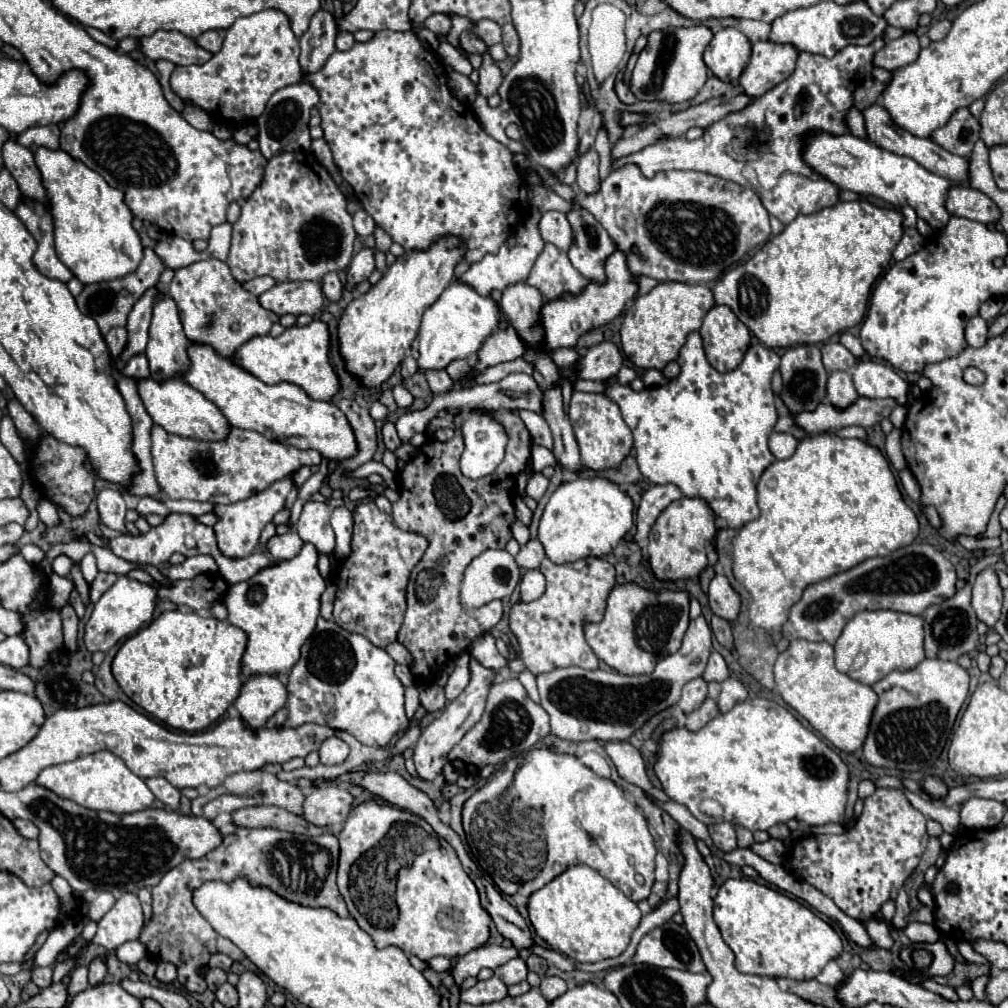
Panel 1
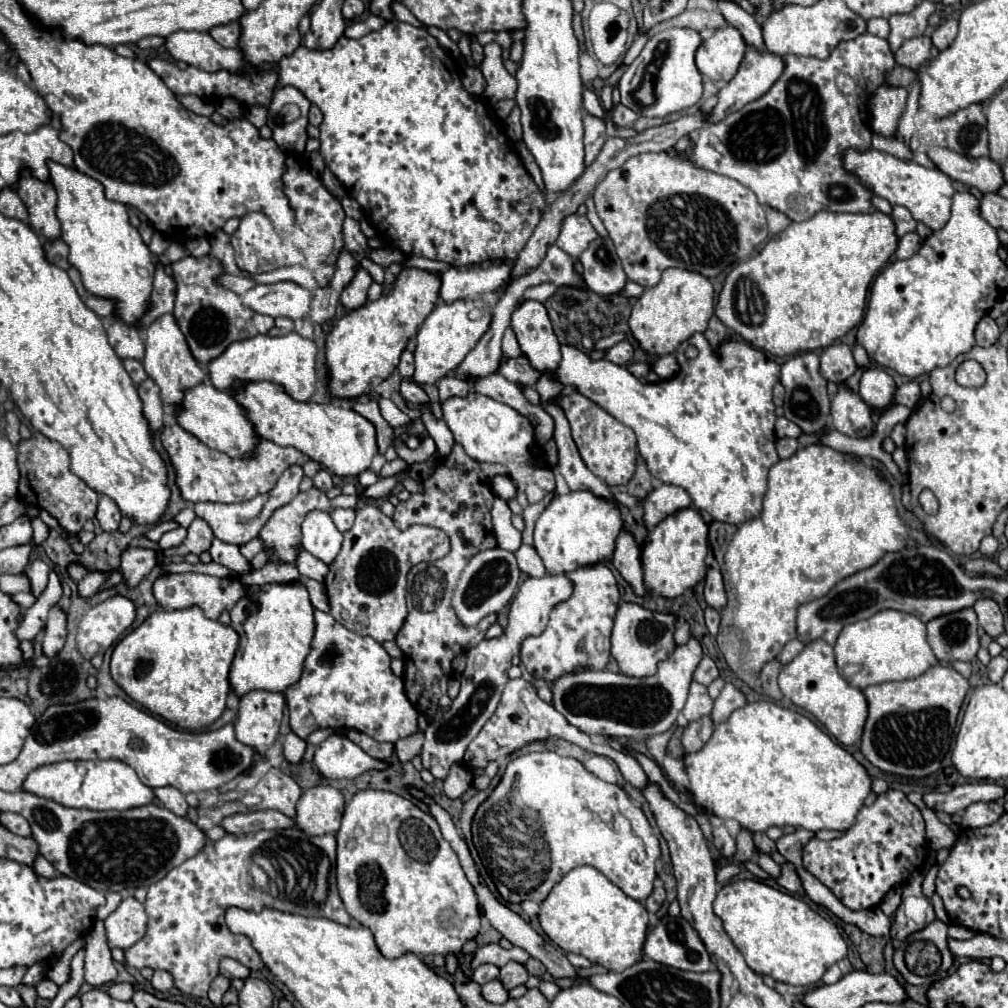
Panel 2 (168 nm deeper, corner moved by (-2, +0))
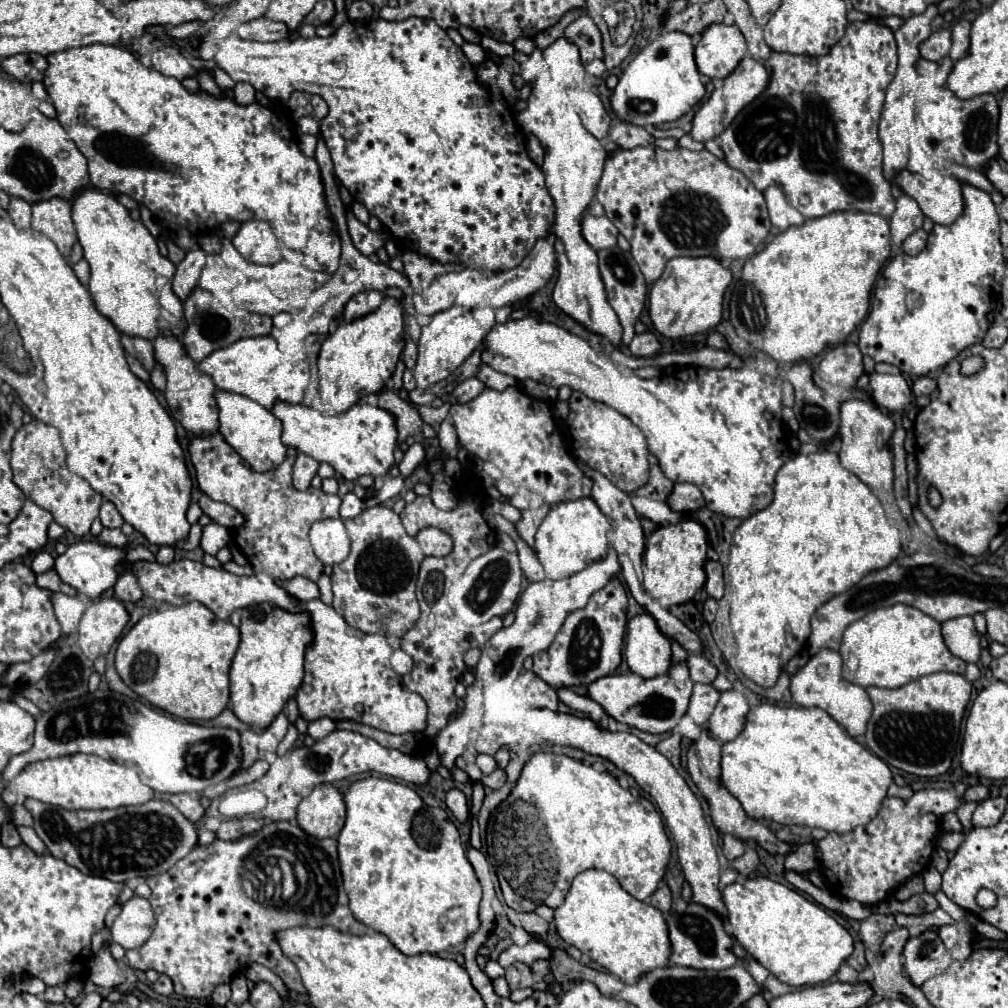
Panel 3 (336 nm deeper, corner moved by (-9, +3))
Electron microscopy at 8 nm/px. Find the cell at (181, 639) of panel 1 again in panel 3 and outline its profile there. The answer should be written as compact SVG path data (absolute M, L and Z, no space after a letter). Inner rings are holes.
M201 602L155 610L119 642L115 666L121 680L141 698L183 720L211 720L229 704L229 668L239 646L239 628L217 618Z

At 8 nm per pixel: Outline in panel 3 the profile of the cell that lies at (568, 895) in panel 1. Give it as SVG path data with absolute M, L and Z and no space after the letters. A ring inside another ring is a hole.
M585 870L575 876L565 902L555 910L559 936L609 970L615 978L635 984L641 972L669 964L671 944L663 914L627 894L605 870Z

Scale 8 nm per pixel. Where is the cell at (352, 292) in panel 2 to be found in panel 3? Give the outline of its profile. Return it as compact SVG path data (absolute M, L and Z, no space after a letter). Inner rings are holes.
M369 290L369 292L361 292L357 296L353 296L345 310L343 310L343 320L345 322L351 322L351 320L357 320L369 312L375 312L379 308L379 304L383 302L383 294L381 292L375 292L375 290Z

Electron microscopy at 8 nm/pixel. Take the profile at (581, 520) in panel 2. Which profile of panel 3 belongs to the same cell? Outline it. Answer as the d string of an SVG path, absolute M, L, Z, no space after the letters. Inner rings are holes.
M591 498L553 504L547 518L543 520L535 534L535 554L543 564L545 576L549 580L569 578L585 570L589 564L603 560L609 550L607 538L609 532L611 532L609 518L599 510L599 506Z

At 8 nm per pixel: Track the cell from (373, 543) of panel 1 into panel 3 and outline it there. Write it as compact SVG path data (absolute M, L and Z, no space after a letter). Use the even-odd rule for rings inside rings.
M385 504L365 508L361 516L345 520L345 526L351 538L351 554L333 566L333 608L349 626L365 634L401 638L419 618L415 584L421 560L427 554L449 554L453 540L439 528L425 528L411 538L399 516Z

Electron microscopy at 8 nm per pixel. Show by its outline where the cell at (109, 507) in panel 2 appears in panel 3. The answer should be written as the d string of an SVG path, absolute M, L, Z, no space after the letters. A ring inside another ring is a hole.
M103 500L99 520L101 520L101 524L103 524L105 528L121 528L121 524L123 524L121 514L117 512L117 508L115 508L109 500Z

